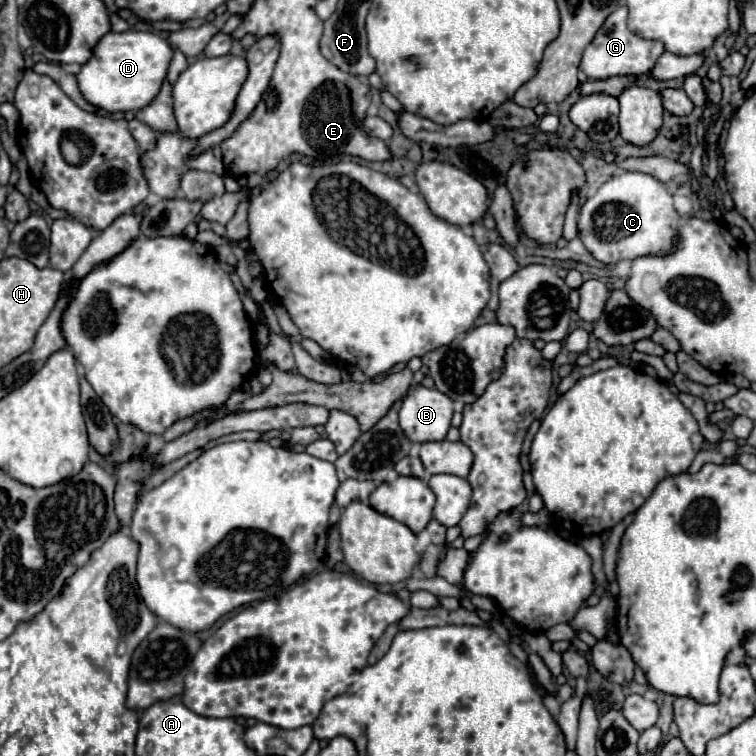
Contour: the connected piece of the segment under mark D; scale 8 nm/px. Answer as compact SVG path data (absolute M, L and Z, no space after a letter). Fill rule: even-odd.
M139 30L107 32L93 48L91 60L83 64L77 74L79 90L89 104L103 108L107 112L135 112L149 104L153 96L157 96L167 76L171 56L171 44L157 34Z

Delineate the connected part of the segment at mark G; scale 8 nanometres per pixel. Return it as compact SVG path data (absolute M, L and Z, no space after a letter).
M619 6L609 14L605 24L595 34L593 42L585 48L581 70L591 80L607 80L613 76L649 78L663 52L665 52L665 46L659 40L645 40L627 28L627 6Z

